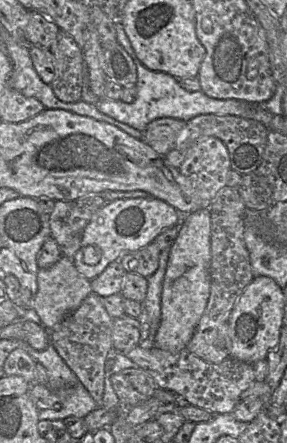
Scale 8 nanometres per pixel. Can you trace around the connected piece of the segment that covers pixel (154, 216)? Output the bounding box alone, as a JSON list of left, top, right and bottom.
[73,198,177,280]

